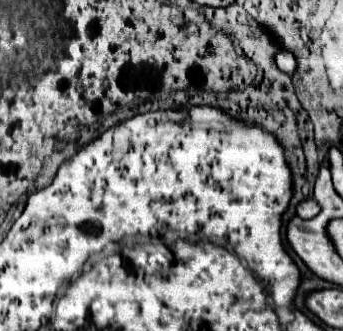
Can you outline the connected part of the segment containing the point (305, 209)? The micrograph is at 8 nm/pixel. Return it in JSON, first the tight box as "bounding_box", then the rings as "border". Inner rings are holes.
{"bounding_box":[297,199,321,219],"border":[[[307,199],[307,201],[299,203],[299,207],[297,207],[297,215],[299,215],[301,219],[311,219],[311,217],[319,215],[319,211],[321,211],[321,207],[319,207],[319,203],[313,201],[313,199]]]}

